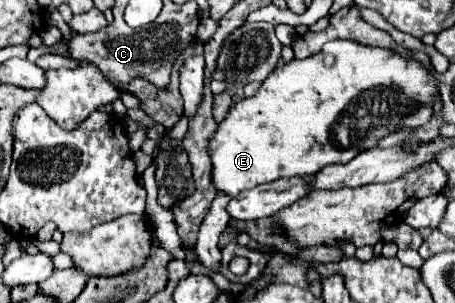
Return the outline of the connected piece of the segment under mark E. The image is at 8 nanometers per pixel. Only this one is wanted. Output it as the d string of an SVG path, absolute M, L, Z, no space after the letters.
M351 40L327 42L323 52L315 56L289 64L281 62L253 98L239 100L231 106L227 118L219 122L217 132L209 140L209 156L213 160L211 182L217 192L233 198L241 190L277 178L313 176L329 164L347 164L359 152L377 146L379 138L387 136L391 126L401 122L419 104L433 106L431 96L437 92L437 80L415 58L405 60L391 50L361 46Z

